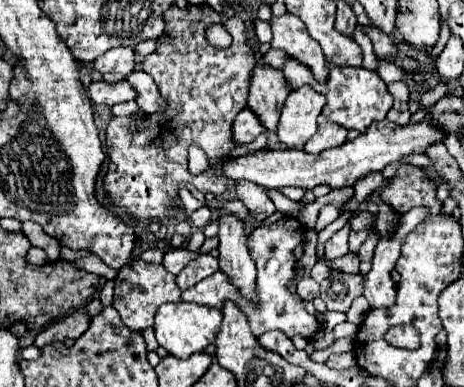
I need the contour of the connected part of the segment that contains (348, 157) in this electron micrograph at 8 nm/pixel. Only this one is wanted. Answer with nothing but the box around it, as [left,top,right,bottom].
[223,119,443,189]

